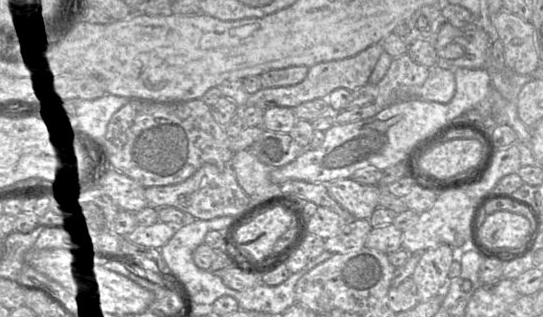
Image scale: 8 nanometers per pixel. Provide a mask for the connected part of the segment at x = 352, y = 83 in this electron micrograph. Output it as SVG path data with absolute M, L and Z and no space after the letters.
M376 43L352 57L315 64L309 67L308 74L302 82L292 86L261 88L254 94L249 95L247 105L257 106L263 110L273 107L294 108L307 101L326 98L338 88L347 88L354 91L369 82L371 73L383 51L382 44Z

